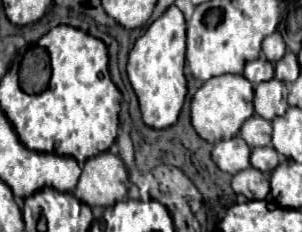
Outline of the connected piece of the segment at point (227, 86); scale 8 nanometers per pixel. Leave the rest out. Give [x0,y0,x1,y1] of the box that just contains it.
[191,74,253,142]

